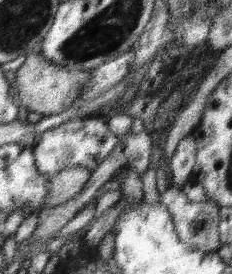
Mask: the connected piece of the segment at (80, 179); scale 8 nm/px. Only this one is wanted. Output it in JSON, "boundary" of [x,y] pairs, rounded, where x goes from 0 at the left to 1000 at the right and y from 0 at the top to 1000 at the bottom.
{"boundary":[[[362,606],[293,609],[220,650],[220,719],[203,723],[203,755],[241,759],[319,730],[362,693],[371,617]]]}

